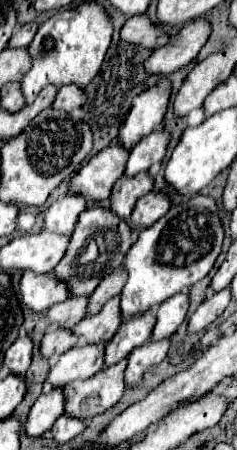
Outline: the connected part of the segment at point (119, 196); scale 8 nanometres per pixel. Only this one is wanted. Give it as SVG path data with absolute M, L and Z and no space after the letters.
M143 172L137 176L121 176L121 180L115 182L113 194L111 194L111 210L123 218L129 220L129 214L135 206L135 202L153 190L153 178Z

